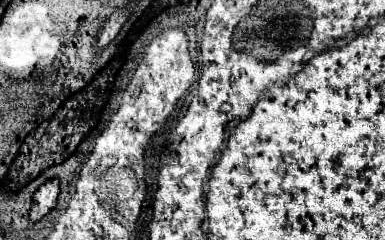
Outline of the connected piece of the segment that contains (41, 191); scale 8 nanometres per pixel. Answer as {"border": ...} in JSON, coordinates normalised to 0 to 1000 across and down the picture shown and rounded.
{"border":[[[119,750],[88,808],[88,842],[83,842],[83,875],[78,875],[78,908],[83,925],[104,917],[109,900],[119,900],[140,850],[145,850],[145,825],[151,825],[151,800],[156,800],[156,767],[151,750]]]}

